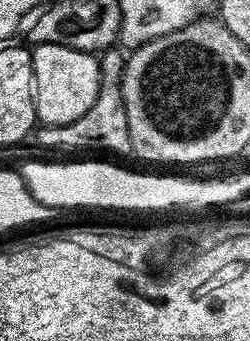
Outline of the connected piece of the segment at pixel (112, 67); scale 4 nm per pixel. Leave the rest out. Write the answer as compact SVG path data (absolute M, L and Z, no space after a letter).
M105 51L99 57L100 93L98 98L94 98L94 106L90 106L90 110L86 110L86 114L82 114L82 118L78 118L72 124L63 124L57 128L41 127L35 133L37 142L44 148L105 148L108 152L125 151L129 147L128 128L124 99L120 89L125 59L123 51Z

